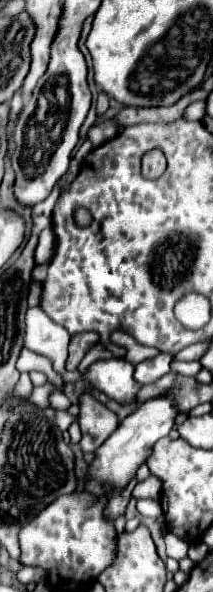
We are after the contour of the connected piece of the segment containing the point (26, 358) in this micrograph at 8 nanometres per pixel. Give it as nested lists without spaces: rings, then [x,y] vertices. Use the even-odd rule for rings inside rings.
[[[24,348],[24,350],[20,352],[20,358],[18,358],[18,362],[16,362],[16,370],[18,370],[18,372],[30,372],[30,370],[44,372],[50,384],[54,384],[58,390],[64,390],[64,382],[62,382],[60,374],[54,372],[52,362],[50,362],[46,356],[40,356],[40,354],[32,352],[32,350],[26,350],[26,348]]]

